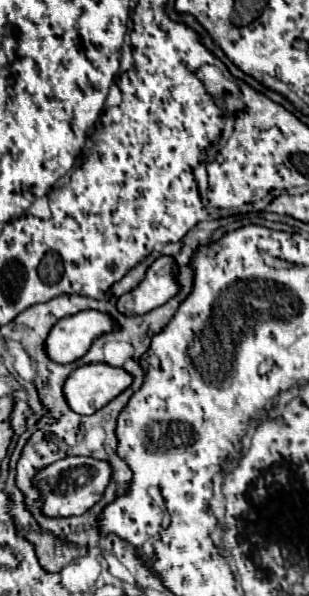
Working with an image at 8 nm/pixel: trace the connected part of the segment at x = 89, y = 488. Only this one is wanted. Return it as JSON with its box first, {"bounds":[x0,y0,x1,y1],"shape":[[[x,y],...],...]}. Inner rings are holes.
{"bounds":[36,456,112,516],"shape":[[[68,456],[50,464],[42,474],[36,476],[36,482],[42,492],[44,514],[46,516],[78,516],[90,510],[104,494],[112,480],[112,466],[104,460],[92,456]]]}

